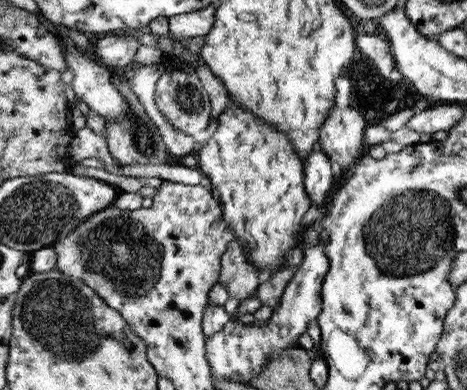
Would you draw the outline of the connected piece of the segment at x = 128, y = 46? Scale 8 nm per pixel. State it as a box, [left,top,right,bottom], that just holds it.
[93,35,141,69]

